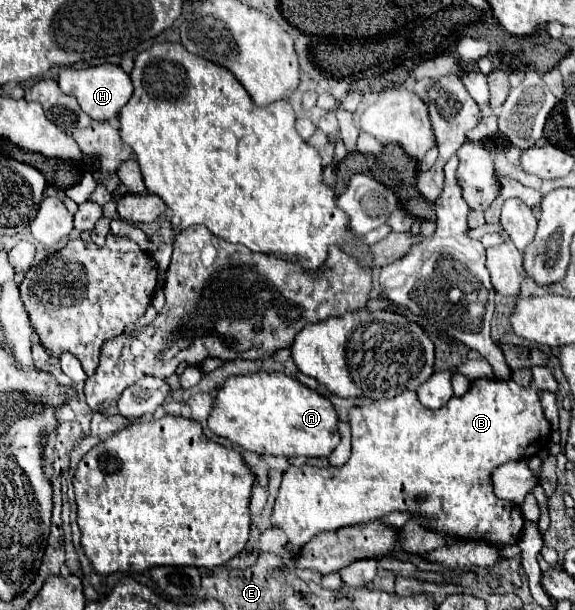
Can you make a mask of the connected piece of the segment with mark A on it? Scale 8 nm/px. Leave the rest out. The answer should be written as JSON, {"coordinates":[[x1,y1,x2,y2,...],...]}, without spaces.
{"coordinates":[[283,372,227,378,227,382,217,390,207,424,217,436,261,456,329,456,339,442,333,404,319,392]]}

